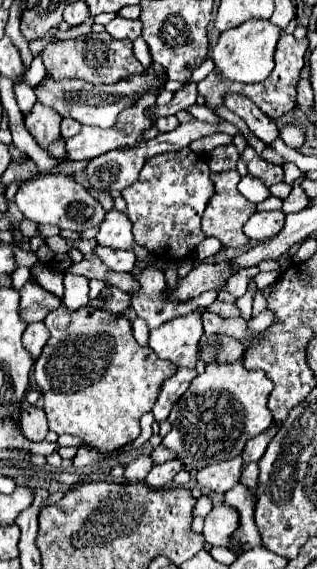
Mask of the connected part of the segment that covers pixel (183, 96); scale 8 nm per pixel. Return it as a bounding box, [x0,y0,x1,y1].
[150,83,198,121]

